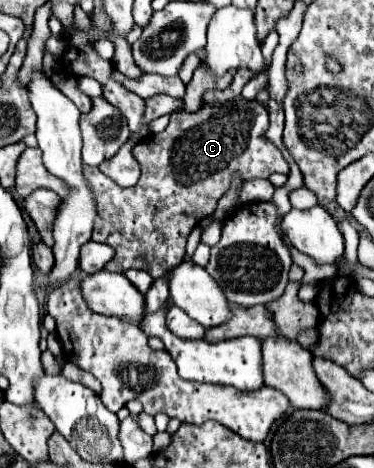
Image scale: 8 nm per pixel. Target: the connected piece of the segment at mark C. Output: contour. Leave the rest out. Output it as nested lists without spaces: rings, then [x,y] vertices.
[[[237,97],[225,105],[203,105],[195,113],[177,111],[171,115],[169,125],[163,133],[149,135],[135,145],[135,159],[141,165],[141,177],[135,187],[123,189],[105,177],[98,167],[83,164],[83,177],[89,181],[95,203],[97,203],[97,221],[93,225],[93,241],[107,243],[115,249],[115,257],[105,265],[107,271],[123,273],[127,269],[143,269],[153,279],[163,277],[169,269],[175,269],[185,259],[185,243],[193,227],[215,211],[217,201],[233,183],[233,175],[239,179],[263,177],[267,179],[273,173],[289,173],[289,165],[283,159],[281,151],[263,137],[269,127],[269,113],[259,101],[245,101]]]

